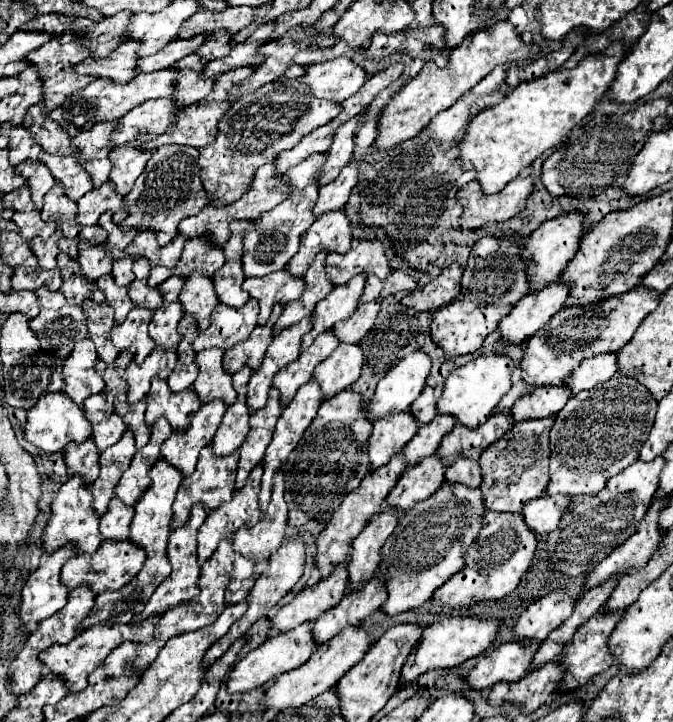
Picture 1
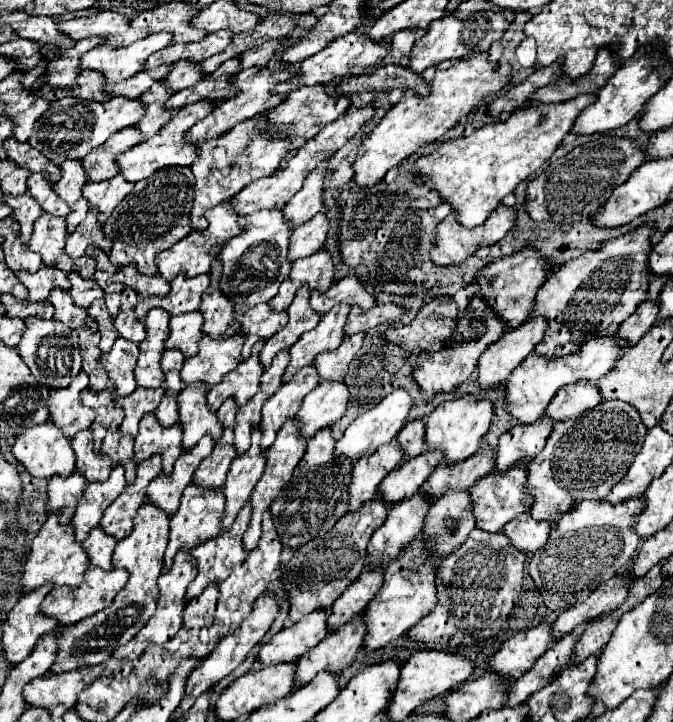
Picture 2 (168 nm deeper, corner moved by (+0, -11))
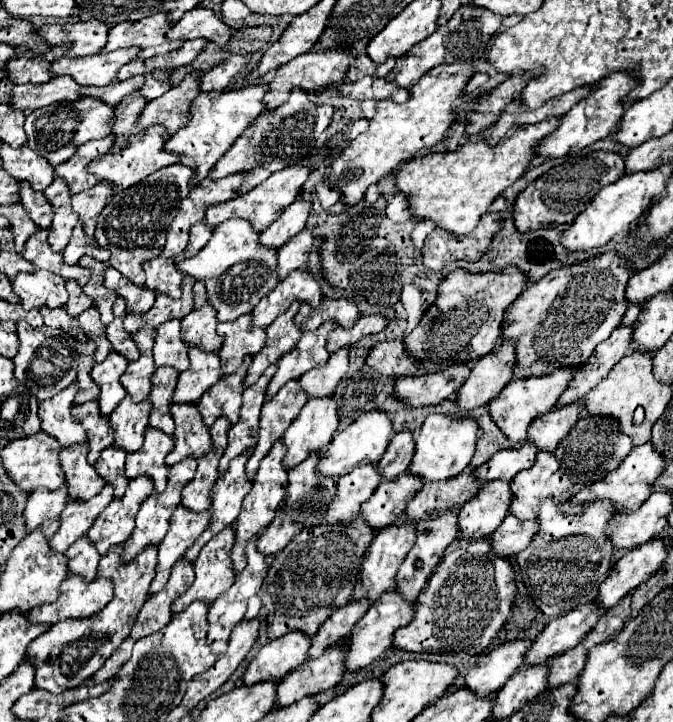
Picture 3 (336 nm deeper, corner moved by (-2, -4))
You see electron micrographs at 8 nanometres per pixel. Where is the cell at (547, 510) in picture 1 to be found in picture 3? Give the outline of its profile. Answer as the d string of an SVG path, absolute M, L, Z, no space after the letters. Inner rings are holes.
M507 516L503 524L491 534L491 550L501 558L515 558L521 550L525 550L537 532L537 520L517 520L515 516Z

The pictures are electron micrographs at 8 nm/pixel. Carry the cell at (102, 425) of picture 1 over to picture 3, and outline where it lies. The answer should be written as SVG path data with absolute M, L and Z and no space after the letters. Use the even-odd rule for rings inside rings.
M75 444L73 448L63 448L59 454L59 464L65 474L65 486L71 500L89 500L101 492L105 482L87 462L87 444Z

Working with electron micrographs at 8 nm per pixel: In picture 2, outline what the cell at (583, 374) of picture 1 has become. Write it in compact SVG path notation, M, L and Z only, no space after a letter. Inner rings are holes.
M577 381L557 391L557 395L547 407L547 413L555 421L573 419L575 415L581 415L583 411L595 407L597 403L601 403L601 391L589 381Z

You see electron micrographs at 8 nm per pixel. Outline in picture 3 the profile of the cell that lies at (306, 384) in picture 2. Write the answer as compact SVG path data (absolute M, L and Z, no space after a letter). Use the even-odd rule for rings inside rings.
M293 380L285 384L285 388L281 388L281 392L273 396L273 400L263 404L261 422L259 422L259 442L245 464L245 472L249 480L255 478L259 462L267 456L273 444L283 438L285 430L297 418L305 402L307 402L305 392L301 392L301 388L297 388L297 380Z

